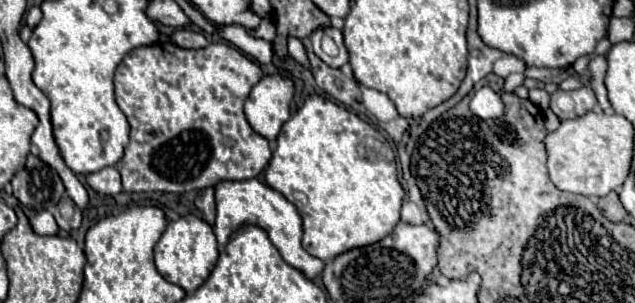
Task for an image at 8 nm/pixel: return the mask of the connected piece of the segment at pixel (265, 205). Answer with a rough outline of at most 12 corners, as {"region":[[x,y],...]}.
{"region":[[256,178],[216,184],[214,234],[264,228],[308,280],[324,262],[300,244],[292,202]]}

